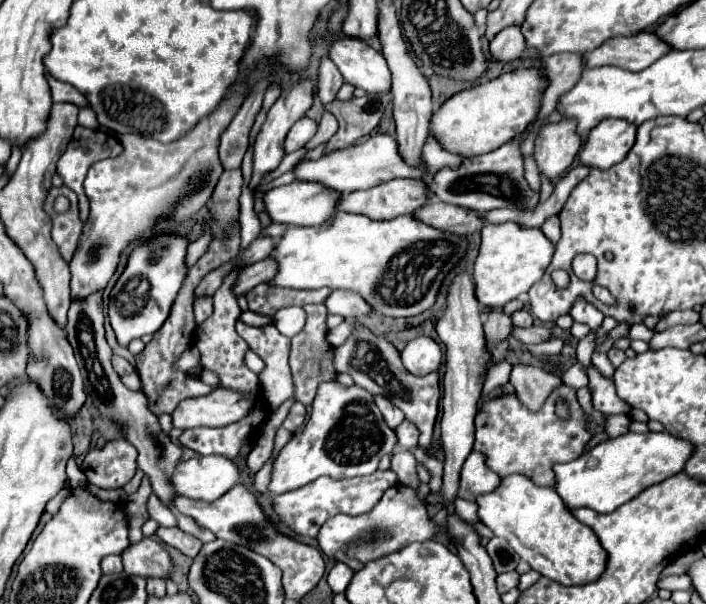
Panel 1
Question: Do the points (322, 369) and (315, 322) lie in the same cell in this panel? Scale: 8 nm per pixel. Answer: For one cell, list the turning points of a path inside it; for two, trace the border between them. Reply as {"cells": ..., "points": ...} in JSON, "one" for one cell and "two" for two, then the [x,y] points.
{"cells":"one","points":[[323,368]]}

